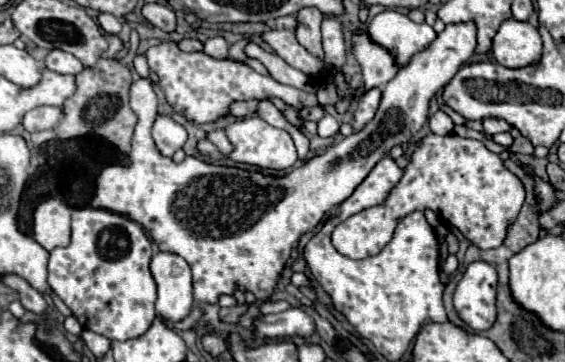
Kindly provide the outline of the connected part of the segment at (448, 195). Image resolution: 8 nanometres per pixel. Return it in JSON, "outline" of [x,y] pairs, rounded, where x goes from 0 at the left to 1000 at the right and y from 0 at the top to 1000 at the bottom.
{"outline":[[[754,370],[743,387],[740,409],[733,414],[722,459],[715,464],[715,486],[697,514],[697,525],[690,525],[683,558],[676,558],[669,569],[658,569],[655,580],[641,580],[634,591],[619,597],[612,613],[598,619],[595,635],[588,641],[588,669],[591,669],[591,685],[602,702],[616,707],[616,713],[630,713],[634,718],[634,713],[662,707],[690,669],[704,613],[719,591],[729,591],[736,580],[750,586],[754,575],[761,575],[782,608],[789,608],[793,619],[811,630],[839,680],[846,680],[853,691],[867,691],[867,685],[888,680],[888,669],[892,669],[892,657],[899,646],[899,624],[903,624],[903,613],[910,613],[917,602],[917,580],[924,575],[927,547],[931,547],[931,525],[927,525],[927,508],[920,503],[920,492],[910,486],[892,459],[885,431],[867,420],[850,387],[814,381],[807,370],[793,370],[793,376]]]}

